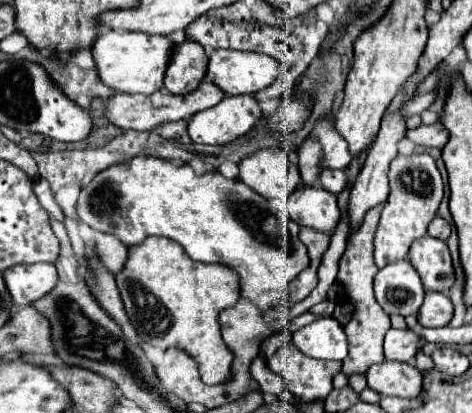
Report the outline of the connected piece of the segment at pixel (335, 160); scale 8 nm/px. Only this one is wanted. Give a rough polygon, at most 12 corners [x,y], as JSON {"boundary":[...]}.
{"boundary":[[320,121],[298,149],[304,185],[318,169],[344,169],[352,155],[332,121]]}

